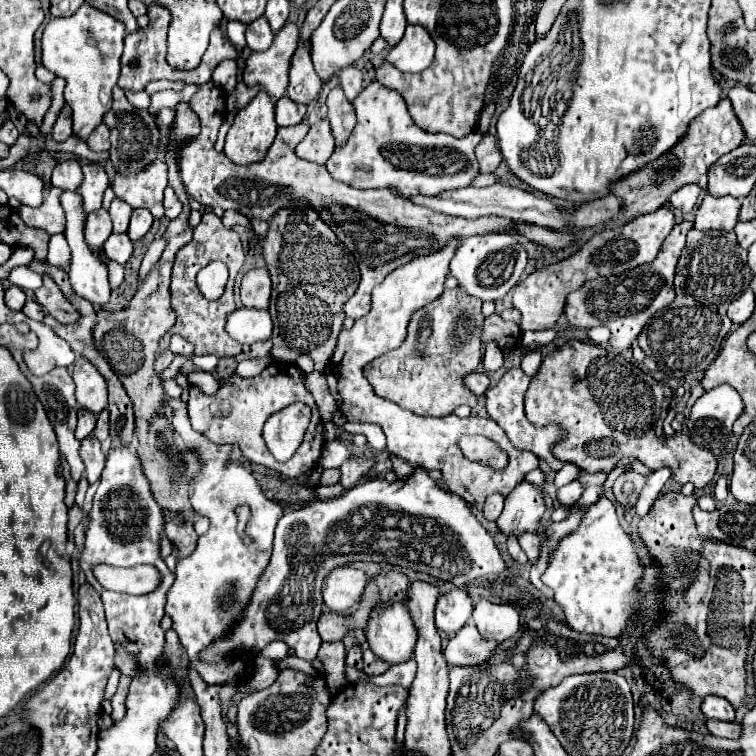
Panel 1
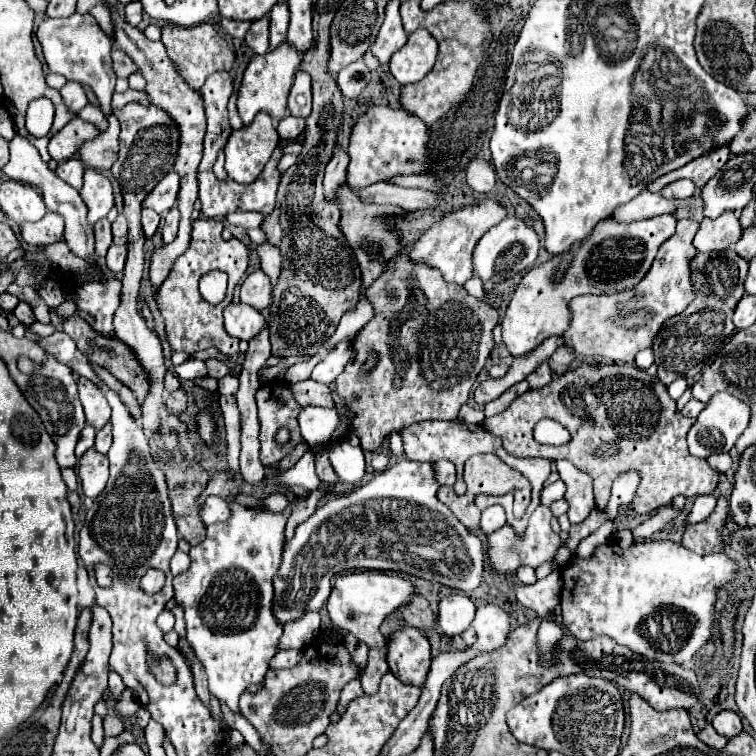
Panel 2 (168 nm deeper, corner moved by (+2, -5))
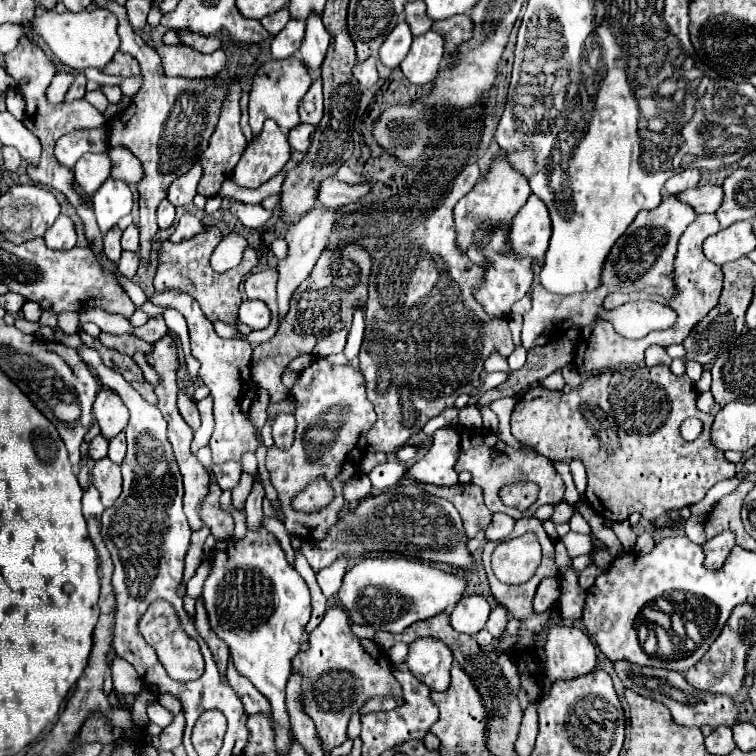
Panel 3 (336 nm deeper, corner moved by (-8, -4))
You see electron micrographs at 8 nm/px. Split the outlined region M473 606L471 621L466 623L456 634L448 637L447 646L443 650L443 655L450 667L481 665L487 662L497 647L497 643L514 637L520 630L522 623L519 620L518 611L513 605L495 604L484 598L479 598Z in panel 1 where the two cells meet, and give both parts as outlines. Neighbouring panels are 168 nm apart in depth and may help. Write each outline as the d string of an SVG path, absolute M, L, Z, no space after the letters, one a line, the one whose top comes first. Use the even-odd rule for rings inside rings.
M479 598L473 604L474 610L471 621L476 630L488 642L503 642L516 635L520 630L518 611L513 605L495 604L484 598Z
M469 621L460 631L448 637L443 655L449 666L473 666L487 662L497 642L488 642L480 636L474 622Z

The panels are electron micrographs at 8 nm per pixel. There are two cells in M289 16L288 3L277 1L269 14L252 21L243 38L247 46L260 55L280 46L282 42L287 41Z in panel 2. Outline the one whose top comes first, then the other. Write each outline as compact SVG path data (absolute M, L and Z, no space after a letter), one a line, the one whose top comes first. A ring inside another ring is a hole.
M277 1L267 15L269 19L269 50L274 50L282 42L287 41L290 16L288 3Z
M268 15L258 20L252 21L250 29L243 38L255 52L255 54L265 54L269 51L269 19Z

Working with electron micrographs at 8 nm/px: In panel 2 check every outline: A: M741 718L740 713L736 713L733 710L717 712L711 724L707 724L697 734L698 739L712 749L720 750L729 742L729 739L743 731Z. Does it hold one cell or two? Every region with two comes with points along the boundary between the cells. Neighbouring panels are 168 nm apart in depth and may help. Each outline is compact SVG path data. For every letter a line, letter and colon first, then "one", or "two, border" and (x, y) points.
A: two, border (710, 725), (720, 733), (729, 738)

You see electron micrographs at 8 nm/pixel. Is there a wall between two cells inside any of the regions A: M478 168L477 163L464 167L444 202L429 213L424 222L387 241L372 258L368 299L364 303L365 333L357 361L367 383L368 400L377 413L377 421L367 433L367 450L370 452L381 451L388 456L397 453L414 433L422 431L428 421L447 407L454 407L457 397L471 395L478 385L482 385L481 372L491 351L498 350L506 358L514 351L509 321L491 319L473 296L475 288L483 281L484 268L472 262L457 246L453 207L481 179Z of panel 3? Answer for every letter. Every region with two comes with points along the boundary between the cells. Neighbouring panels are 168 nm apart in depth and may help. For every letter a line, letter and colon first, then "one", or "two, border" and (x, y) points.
A: one

